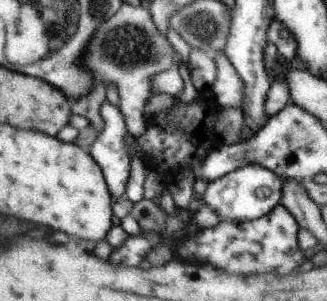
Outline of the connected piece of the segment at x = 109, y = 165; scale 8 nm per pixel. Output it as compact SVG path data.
M107 99L103 103L101 116L105 127L90 153L101 165L114 201L120 201L125 197L126 181L130 175L130 157L126 147L127 123L121 108L112 105Z

